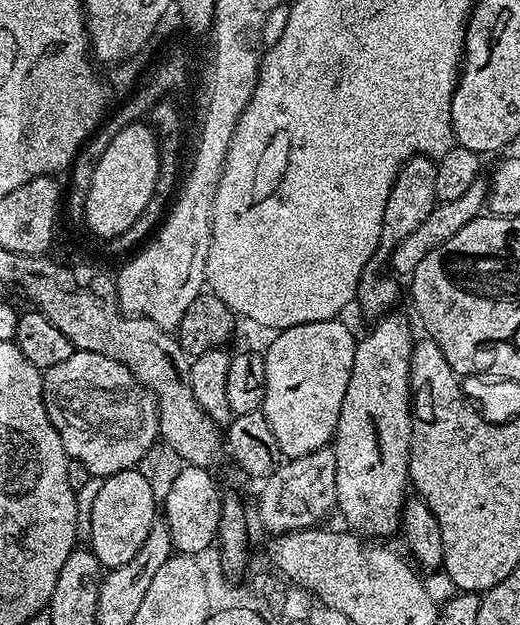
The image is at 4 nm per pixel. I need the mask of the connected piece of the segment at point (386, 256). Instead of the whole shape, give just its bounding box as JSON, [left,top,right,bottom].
[355,156,437,318]

